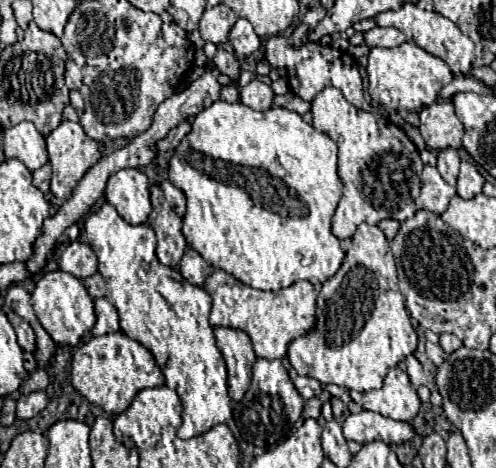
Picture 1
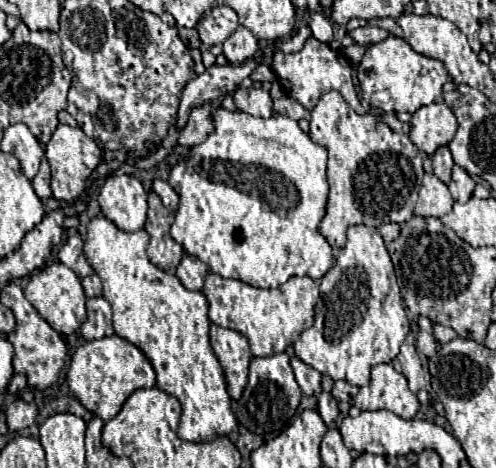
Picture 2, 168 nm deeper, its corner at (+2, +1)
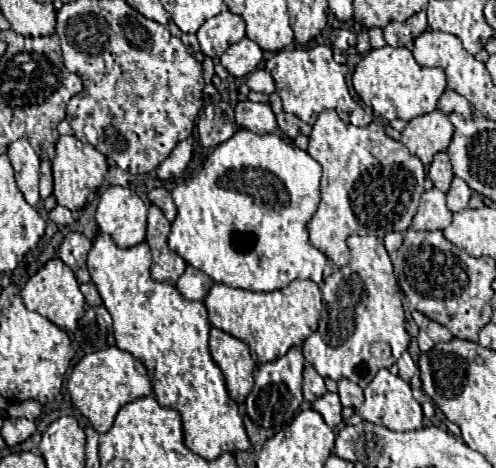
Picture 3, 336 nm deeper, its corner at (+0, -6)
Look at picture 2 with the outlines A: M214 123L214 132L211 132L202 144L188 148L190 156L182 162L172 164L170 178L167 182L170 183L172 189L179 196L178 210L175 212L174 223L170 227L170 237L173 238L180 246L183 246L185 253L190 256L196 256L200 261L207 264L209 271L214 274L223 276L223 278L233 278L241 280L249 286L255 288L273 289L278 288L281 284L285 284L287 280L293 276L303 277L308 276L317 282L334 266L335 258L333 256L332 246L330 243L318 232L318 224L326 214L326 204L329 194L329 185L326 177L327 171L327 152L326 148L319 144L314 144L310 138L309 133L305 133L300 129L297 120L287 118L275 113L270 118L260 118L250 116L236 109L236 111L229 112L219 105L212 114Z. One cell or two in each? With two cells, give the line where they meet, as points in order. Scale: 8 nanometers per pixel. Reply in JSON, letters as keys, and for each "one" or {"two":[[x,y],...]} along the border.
{"A":"one"}

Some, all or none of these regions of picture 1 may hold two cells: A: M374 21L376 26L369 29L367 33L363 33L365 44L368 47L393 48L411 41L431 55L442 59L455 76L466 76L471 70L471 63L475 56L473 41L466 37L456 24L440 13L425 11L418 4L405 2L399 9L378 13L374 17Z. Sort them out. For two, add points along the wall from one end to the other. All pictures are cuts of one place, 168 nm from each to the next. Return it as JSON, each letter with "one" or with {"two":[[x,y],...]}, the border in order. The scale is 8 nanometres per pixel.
{"A":{"two":[[376,26],[393,26],[410,40]]}}

